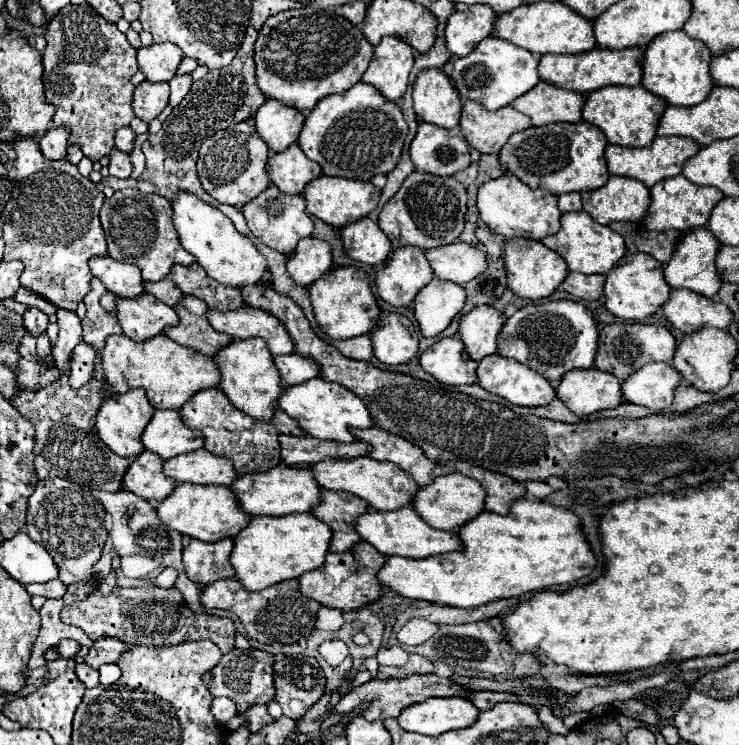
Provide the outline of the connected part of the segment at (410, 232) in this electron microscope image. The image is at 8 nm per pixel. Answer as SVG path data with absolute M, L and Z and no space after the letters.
M413 172L411 176L407 176L399 192L383 206L379 214L379 228L391 240L393 248L411 244L421 250L431 250L443 244L451 244L457 242L459 234L463 232L467 212L465 202L467 192L455 178Z

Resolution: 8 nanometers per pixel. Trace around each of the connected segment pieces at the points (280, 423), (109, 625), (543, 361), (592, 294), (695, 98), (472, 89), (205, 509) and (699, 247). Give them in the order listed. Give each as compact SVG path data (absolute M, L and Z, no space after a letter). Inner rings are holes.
M207 388L199 390L195 396L191 396L183 408L179 410L179 416L183 416L183 424L191 430L199 430L205 438L203 448L209 450L215 456L229 458L233 462L233 468L237 474L245 472L265 472L269 468L275 468L279 460L279 434L293 434L293 436L303 436L305 432L299 428L299 424L287 416L281 408L275 408L275 414L269 422L257 420L241 410L237 410L229 398L223 394L219 388Z
M115 586L109 596L103 596L95 590L87 600L77 602L73 606L65 606L61 612L61 620L65 624L73 624L83 628L83 632L91 638L115 636L123 642L137 646L173 646L187 640L213 640L223 654L235 648L235 628L233 620L227 616L211 616L193 612L183 604L181 592L175 588L119 588Z
M547 300L527 304L505 320L497 336L497 352L533 368L553 386L557 386L567 370L593 366L597 336L599 332L589 308L573 300Z
M569 272L567 278L563 280L563 288L575 298L583 298L583 300L597 300L603 294L603 284L605 284L603 274L587 276L587 274Z
M673 30L659 34L645 50L643 60L643 80L641 84L659 98L665 98L673 106L695 106L707 98L713 88L709 76L711 52L699 42L689 38L683 30Z
M485 38L465 58L457 58L451 80L463 100L475 100L487 110L509 106L517 96L529 92L537 82L537 60L529 50L523 50L501 38Z
M179 484L169 496L167 500L163 498L157 504L157 516L163 524L167 524L169 528L177 530L183 536L189 538L197 538L203 542L213 542L219 540L223 536L233 538L241 528L245 528L245 524L249 524L251 516L247 516L233 492L229 490L229 486L201 486L201 484Z
M693 228L689 230L677 244L673 258L669 260L669 264L665 266L665 280L671 288L689 288L701 296L715 296L719 292L721 280L717 276L717 268L715 268L715 256L719 252L719 240L715 240L715 236L711 234L709 228Z

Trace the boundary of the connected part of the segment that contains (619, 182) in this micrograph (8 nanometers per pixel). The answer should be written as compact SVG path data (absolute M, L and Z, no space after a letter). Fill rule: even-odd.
M609 176L607 184L581 192L583 210L599 224L617 222L639 222L649 208L649 188L631 178Z

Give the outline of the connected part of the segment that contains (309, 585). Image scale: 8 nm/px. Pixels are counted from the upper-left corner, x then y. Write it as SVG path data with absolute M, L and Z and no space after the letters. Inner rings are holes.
M365 540L357 542L353 546L353 552L359 554L359 564L357 568L339 584L339 586L333 586L331 582L331 576L325 572L325 566L317 568L317 570L311 570L307 574L303 574L299 578L299 592L303 592L303 596L311 598L311 600L317 600L321 602L323 606L331 606L331 608L337 608L337 610L349 610L349 608L361 608L363 604L369 604L369 602L375 602L379 596L381 596L381 584L377 580L377 572L381 570L381 566L385 564L385 558Z

